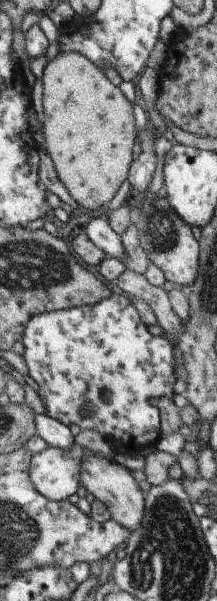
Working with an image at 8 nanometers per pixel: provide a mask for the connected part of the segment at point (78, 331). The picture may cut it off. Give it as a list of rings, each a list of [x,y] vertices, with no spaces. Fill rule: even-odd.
[[[113,294],[113,296],[108,299],[95,303],[94,305],[75,307],[67,310],[63,308],[57,311],[38,314],[28,322],[22,338],[22,344],[25,348],[23,354],[25,363],[23,367],[38,384],[37,393],[44,403],[46,408],[45,413],[49,416],[59,419],[67,426],[69,426],[69,424],[76,424],[81,430],[93,430],[98,432],[113,446],[115,452],[134,458],[141,457],[145,448],[154,446],[155,442],[161,438],[163,431],[161,409],[153,404],[149,404],[149,400],[162,399],[163,397],[173,398],[173,394],[175,394],[175,384],[177,384],[177,380],[179,380],[177,377],[179,376],[178,371],[177,369],[175,370],[175,364],[177,364],[175,346],[169,342],[169,338],[165,338],[165,335],[161,334],[155,336],[155,334],[151,334],[151,332],[147,330],[146,322],[141,318],[138,308],[132,303],[131,299]],[[87,405],[90,406],[90,413],[84,417],[82,412]]]

